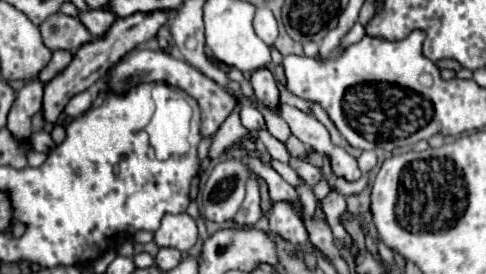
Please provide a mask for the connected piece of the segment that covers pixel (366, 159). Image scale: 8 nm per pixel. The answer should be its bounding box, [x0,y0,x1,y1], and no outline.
[357,150,377,174]

